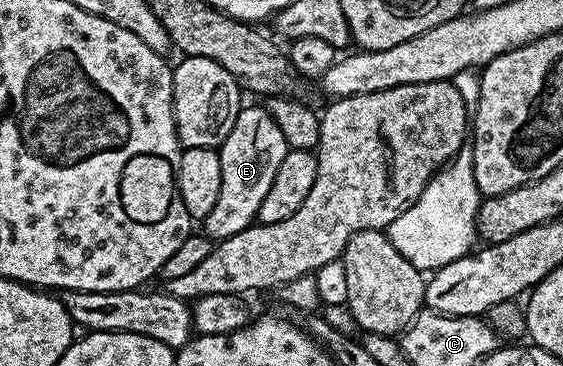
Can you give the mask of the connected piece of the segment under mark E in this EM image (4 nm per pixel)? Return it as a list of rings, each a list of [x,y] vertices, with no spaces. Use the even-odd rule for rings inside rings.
[[[245,105],[234,120],[234,128],[230,128],[230,136],[226,136],[218,149],[222,164],[222,192],[218,192],[214,208],[210,208],[210,216],[202,220],[203,233],[213,240],[234,236],[257,221],[262,200],[266,200],[266,192],[270,192],[278,176],[278,167],[290,147],[286,144],[286,136],[282,136],[278,124],[263,105]]]

